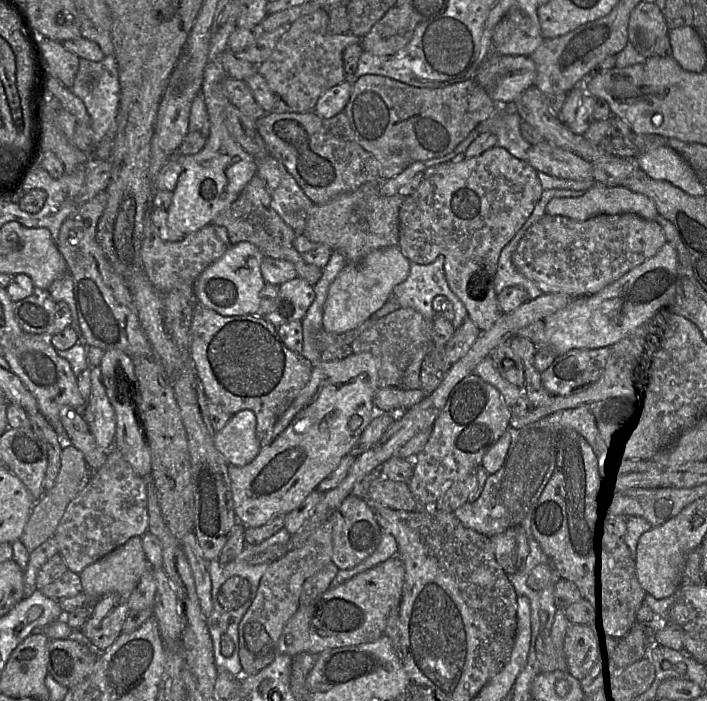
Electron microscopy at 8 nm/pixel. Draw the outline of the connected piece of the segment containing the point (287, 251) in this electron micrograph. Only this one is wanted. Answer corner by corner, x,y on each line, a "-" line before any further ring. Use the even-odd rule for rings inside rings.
258,175
252,178
233,203
217,215
212,224
227,229
232,245
239,242
250,242
255,245
265,257
291,262
297,271
298,277
305,279
312,286
314,286
322,276
322,269
306,263
294,247
293,241
297,234
273,209
267,184

